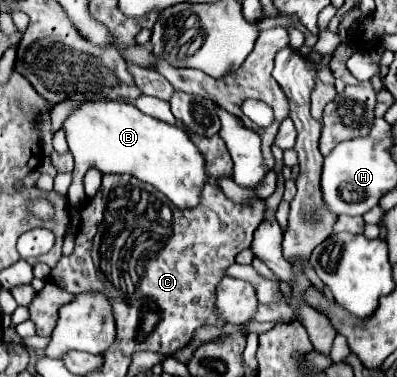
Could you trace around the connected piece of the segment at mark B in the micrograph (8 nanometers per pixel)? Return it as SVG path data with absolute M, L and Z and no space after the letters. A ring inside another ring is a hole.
M90 102L82 104L64 122L68 148L76 160L74 178L68 190L68 203L80 208L86 199L83 186L84 174L88 168L98 168L102 174L132 174L142 182L156 186L164 196L176 204L176 208L196 208L200 204L200 192L208 182L206 160L202 152L194 146L188 132L180 126L166 124L132 104L124 102Z

